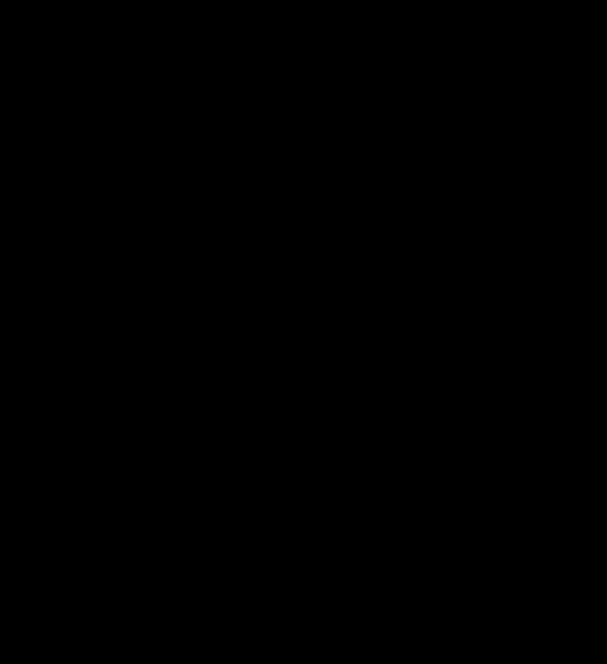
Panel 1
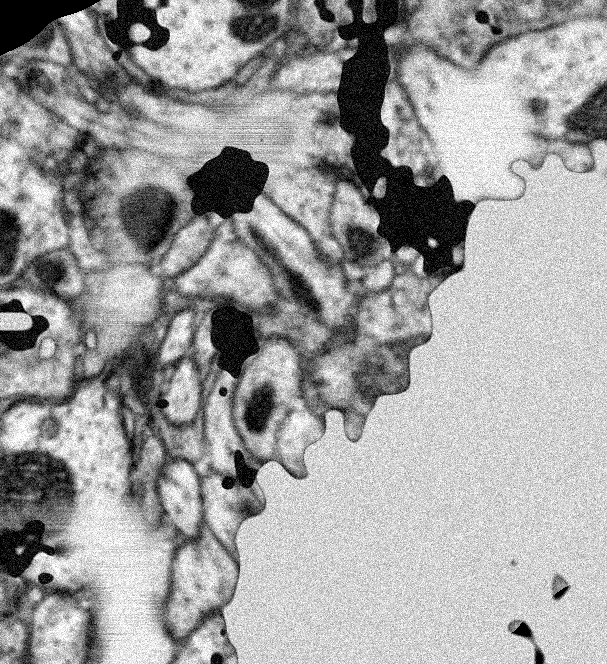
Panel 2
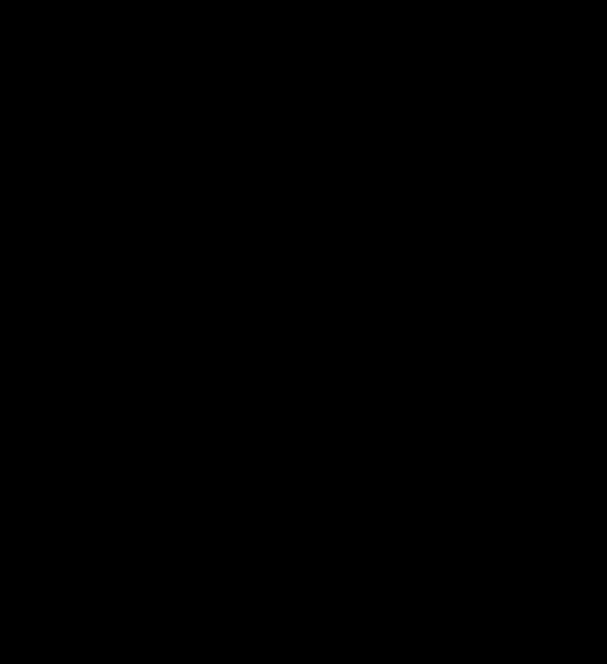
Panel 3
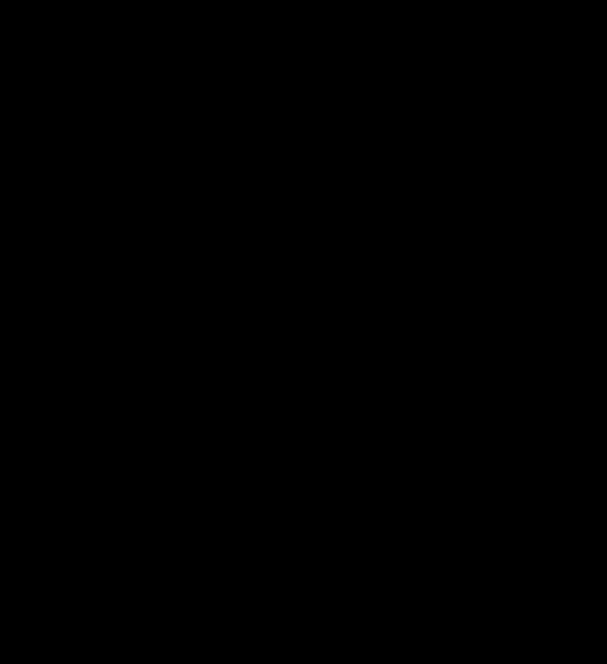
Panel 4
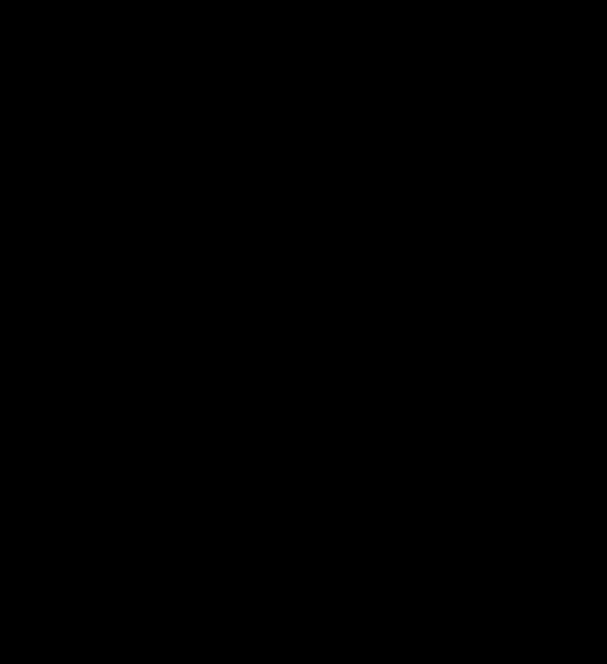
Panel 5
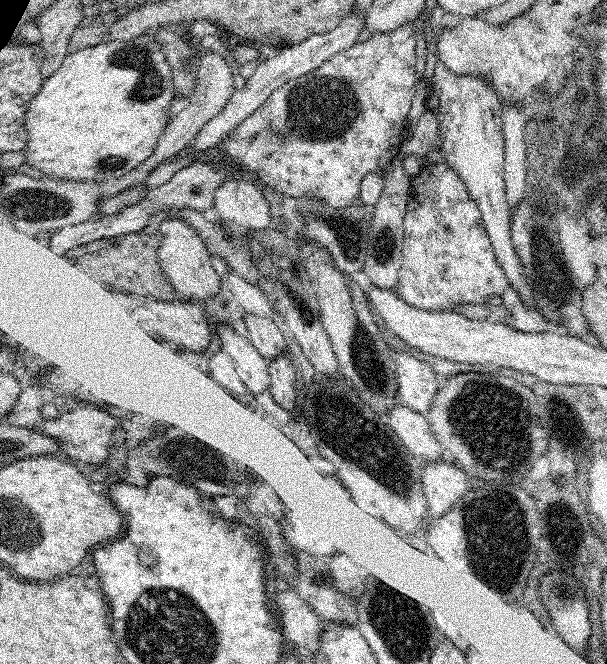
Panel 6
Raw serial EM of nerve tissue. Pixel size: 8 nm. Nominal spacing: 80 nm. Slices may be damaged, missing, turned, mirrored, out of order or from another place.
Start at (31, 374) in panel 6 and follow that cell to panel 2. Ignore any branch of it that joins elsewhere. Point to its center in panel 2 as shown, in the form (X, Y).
(142, 196)

